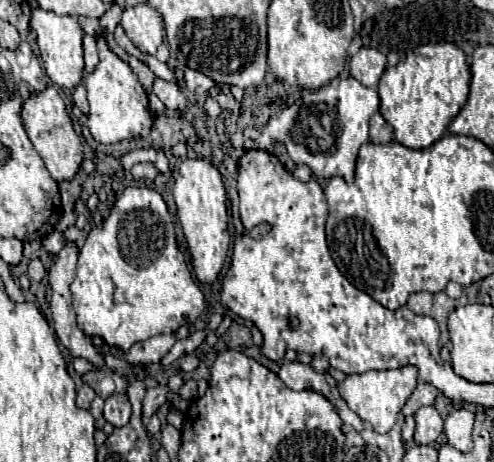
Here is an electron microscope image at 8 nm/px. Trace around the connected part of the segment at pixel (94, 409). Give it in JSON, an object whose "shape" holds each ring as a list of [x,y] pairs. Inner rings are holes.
{"shape":[[[97,396],[97,398],[91,402],[91,410],[89,410],[89,412],[91,412],[91,416],[97,420],[97,422],[95,422],[95,428],[103,428],[103,424],[105,424],[105,418],[103,418],[103,399]]]}

